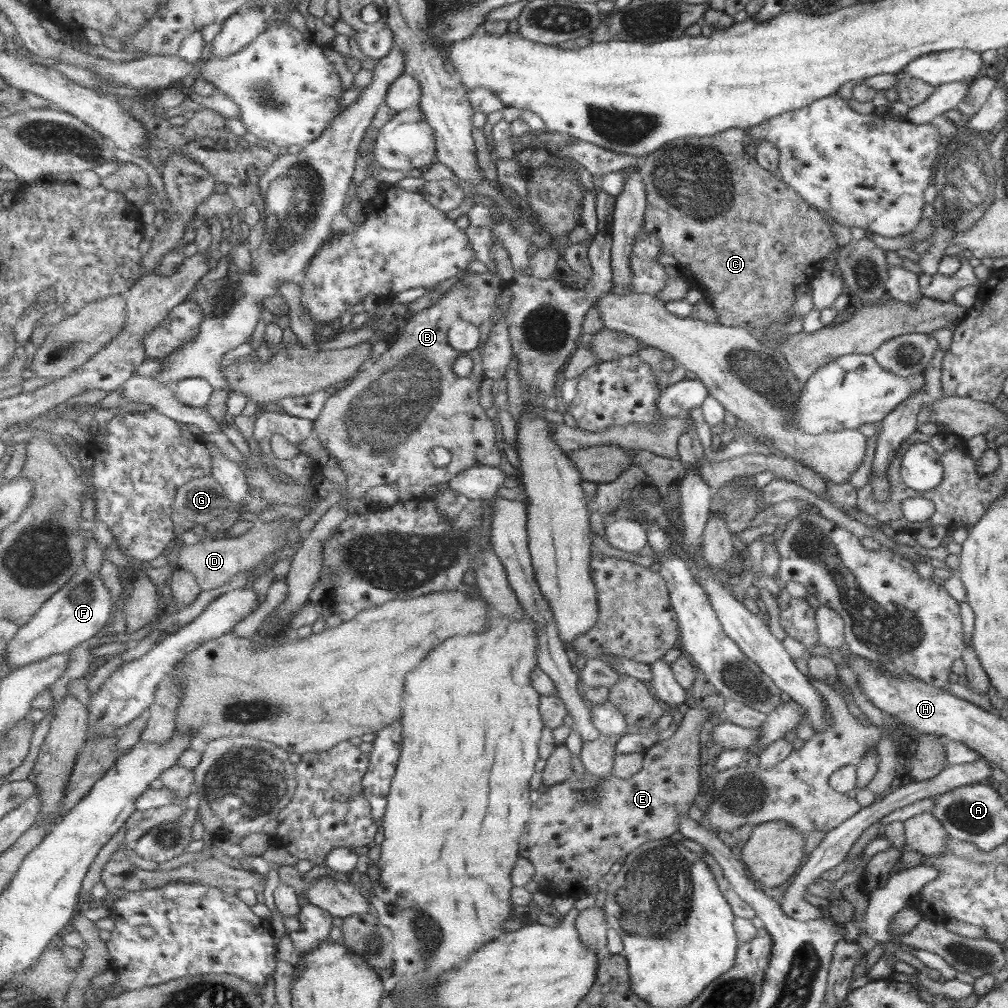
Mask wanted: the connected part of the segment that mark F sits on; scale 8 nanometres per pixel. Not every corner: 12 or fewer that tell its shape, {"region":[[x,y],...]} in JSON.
{"region":[[83,565],[20,627],[5,670],[98,636],[113,604]]}

